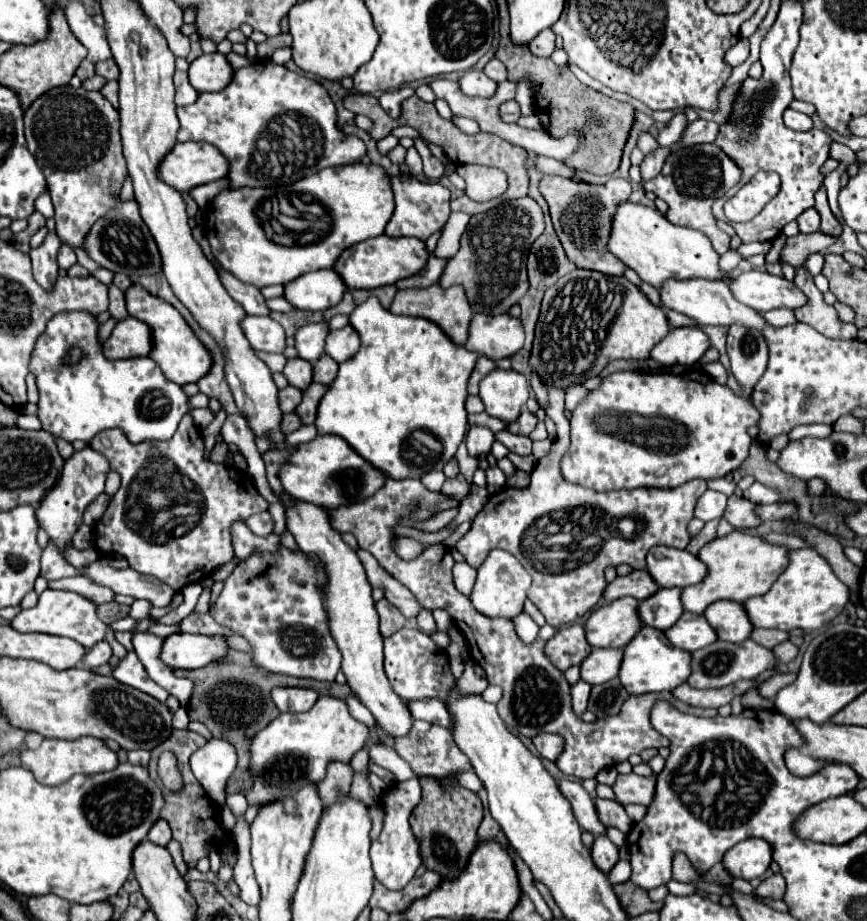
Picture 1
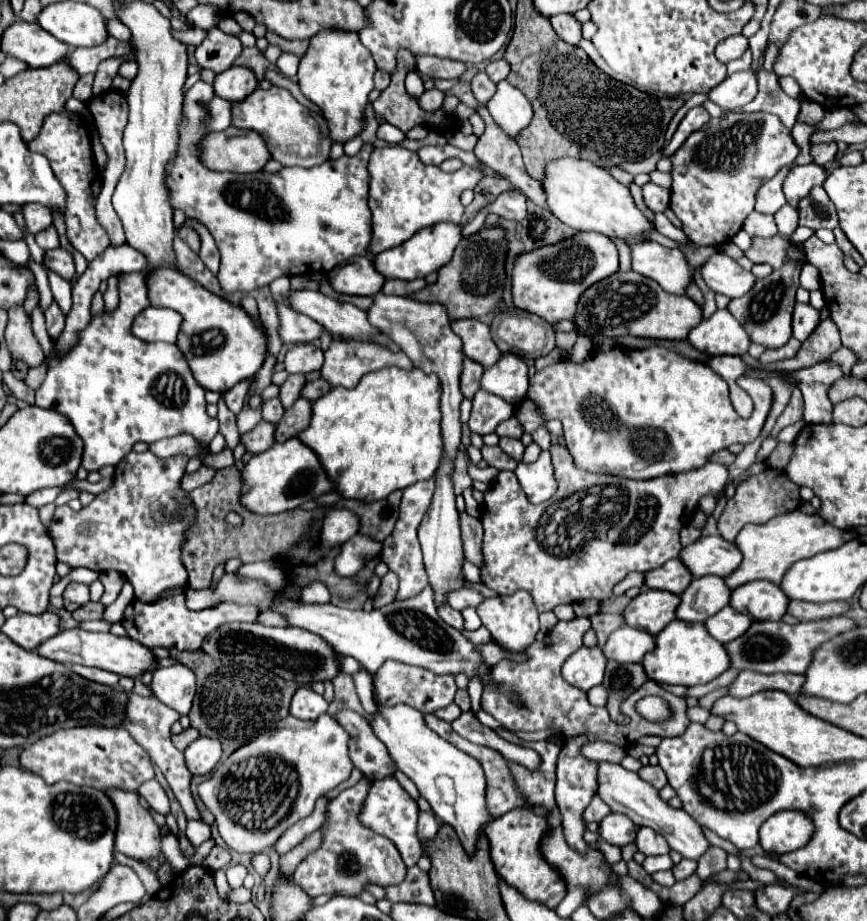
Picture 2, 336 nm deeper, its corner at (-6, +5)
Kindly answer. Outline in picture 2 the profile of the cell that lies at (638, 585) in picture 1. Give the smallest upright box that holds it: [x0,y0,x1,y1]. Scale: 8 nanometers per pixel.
[645,559,693,595]

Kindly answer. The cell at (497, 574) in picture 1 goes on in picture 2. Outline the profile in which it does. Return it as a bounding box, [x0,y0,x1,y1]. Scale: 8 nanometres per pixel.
[477,591,539,653]

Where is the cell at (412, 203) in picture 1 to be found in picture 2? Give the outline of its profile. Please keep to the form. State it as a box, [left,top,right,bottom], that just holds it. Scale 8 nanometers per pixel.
[369,147,485,255]

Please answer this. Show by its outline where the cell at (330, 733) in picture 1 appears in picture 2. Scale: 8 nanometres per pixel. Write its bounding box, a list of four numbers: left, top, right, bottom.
[205,713,353,853]

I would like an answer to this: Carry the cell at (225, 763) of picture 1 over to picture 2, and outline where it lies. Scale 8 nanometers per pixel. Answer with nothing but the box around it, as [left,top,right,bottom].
[185,737,221,775]

